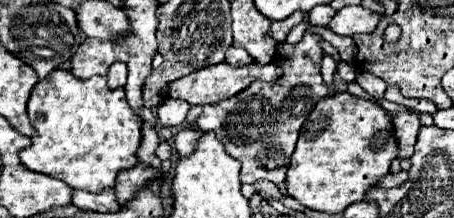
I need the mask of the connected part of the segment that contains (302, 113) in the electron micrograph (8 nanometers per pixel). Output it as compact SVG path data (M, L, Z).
M303 34L303 40L295 46L279 44L275 62L285 68L283 76L275 82L255 82L239 96L231 96L219 104L203 106L197 118L199 130L215 132L225 146L225 152L243 164L241 182L253 184L257 180L271 180L283 184L287 176L287 164L295 150L299 130L315 104L329 94L327 84L321 78L321 36Z

